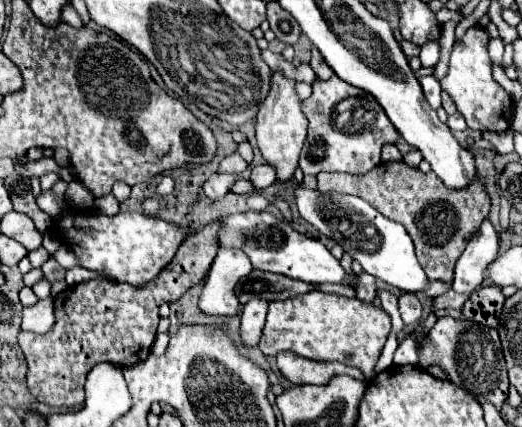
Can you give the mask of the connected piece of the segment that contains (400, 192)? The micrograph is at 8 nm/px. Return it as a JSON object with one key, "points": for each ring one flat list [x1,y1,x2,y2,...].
{"points":[[383,162,363,176,321,172,317,174,317,190,335,190,341,194,359,196,383,216,403,224,415,244,421,268,425,270,429,280,441,282,453,280,453,268,457,258,465,250,473,232,477,232,481,222,487,218,491,206,489,196,479,178,473,188,465,188,465,192,453,192,445,188,445,184,441,184,441,180,433,176,433,172,421,172,419,168,411,168,403,162]]}

